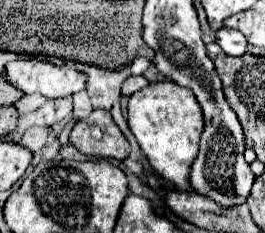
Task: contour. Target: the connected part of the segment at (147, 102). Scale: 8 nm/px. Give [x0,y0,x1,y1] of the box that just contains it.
[128,81,204,191]

